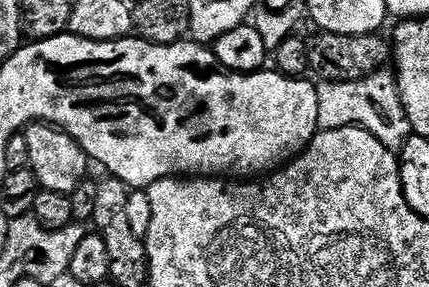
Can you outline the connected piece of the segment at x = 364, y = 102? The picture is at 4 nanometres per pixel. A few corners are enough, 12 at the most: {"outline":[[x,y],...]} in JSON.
{"outline":[[389,71],[317,85],[319,129],[363,128],[400,150],[412,134]]}

